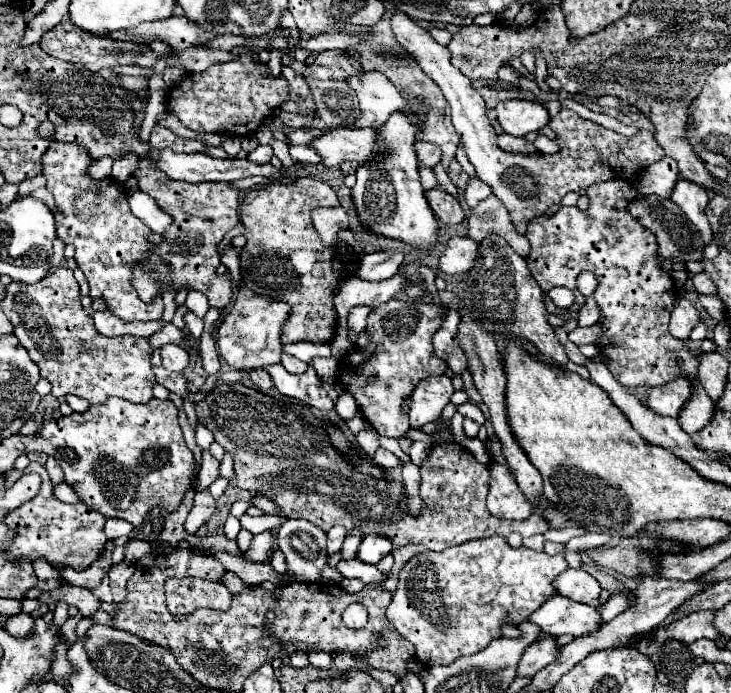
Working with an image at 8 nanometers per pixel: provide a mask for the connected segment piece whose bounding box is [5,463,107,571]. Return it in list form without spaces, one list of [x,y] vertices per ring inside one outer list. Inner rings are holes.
[[[31,463],[25,471],[35,471],[43,477],[41,493],[29,503],[25,503],[21,509],[11,511],[5,517],[5,525],[16,533],[11,544],[5,547],[5,557],[9,561],[17,561],[21,557],[31,557],[31,561],[35,561],[43,557],[55,569],[61,569],[61,567],[73,567],[75,571],[87,569],[93,561],[99,559],[99,555],[105,549],[107,535],[103,527],[107,519],[83,503],[67,504],[57,501],[53,495],[53,483],[45,467],[41,467],[39,463]]]

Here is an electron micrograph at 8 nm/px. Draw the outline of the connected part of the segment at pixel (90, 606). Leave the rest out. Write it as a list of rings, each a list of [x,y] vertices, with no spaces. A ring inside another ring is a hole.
[[[61,585],[59,589],[51,593],[41,593],[37,599],[41,603],[65,601],[67,605],[75,605],[83,613],[83,617],[91,617],[99,611],[99,601],[93,597],[93,593],[81,587],[73,587],[73,585]]]

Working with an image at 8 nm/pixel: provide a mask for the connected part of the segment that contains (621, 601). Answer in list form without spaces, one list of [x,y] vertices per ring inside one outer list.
[[[621,593],[611,595],[611,599],[609,599],[605,605],[599,607],[601,617],[603,617],[605,623],[609,623],[609,619],[615,619],[615,617],[617,617],[621,611],[625,611],[625,609],[629,609],[629,601],[627,601],[627,597],[621,595]]]

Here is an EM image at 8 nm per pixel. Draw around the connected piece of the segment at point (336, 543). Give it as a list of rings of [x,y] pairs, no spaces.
[[[335,525],[331,531],[327,531],[327,553],[329,555],[333,555],[335,551],[341,549],[345,535],[347,535],[347,531],[341,525]]]

